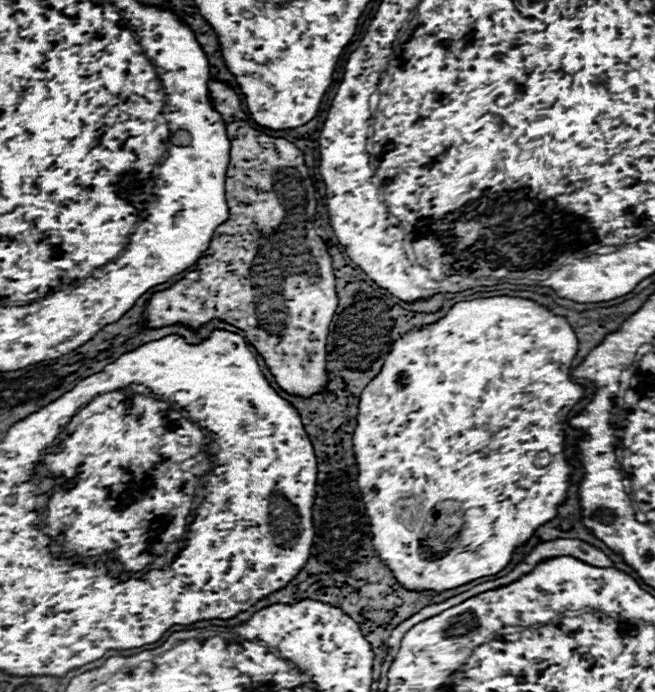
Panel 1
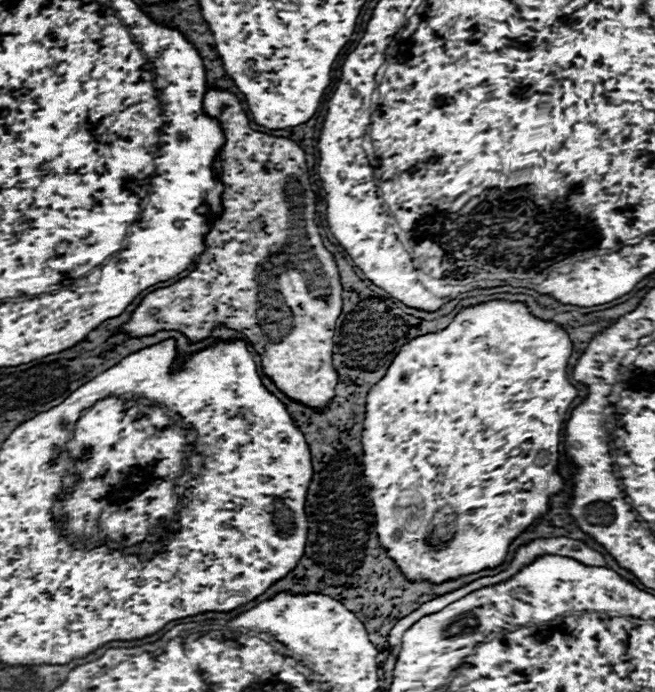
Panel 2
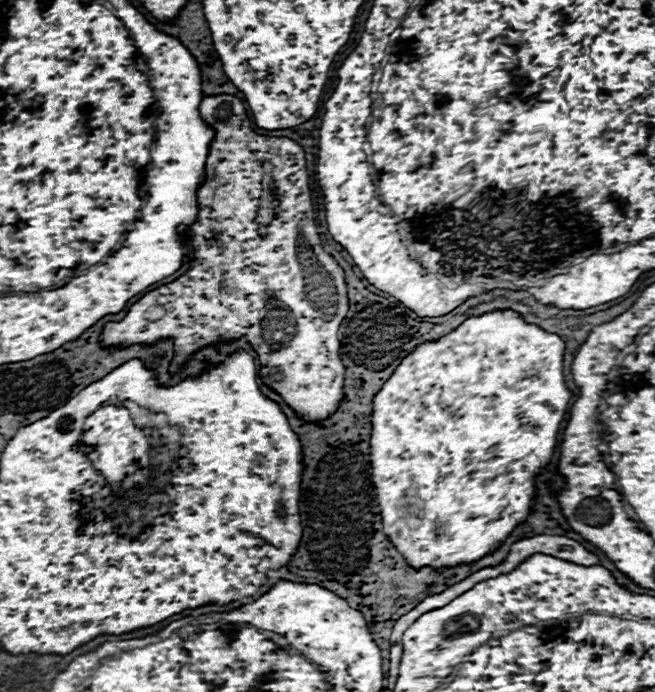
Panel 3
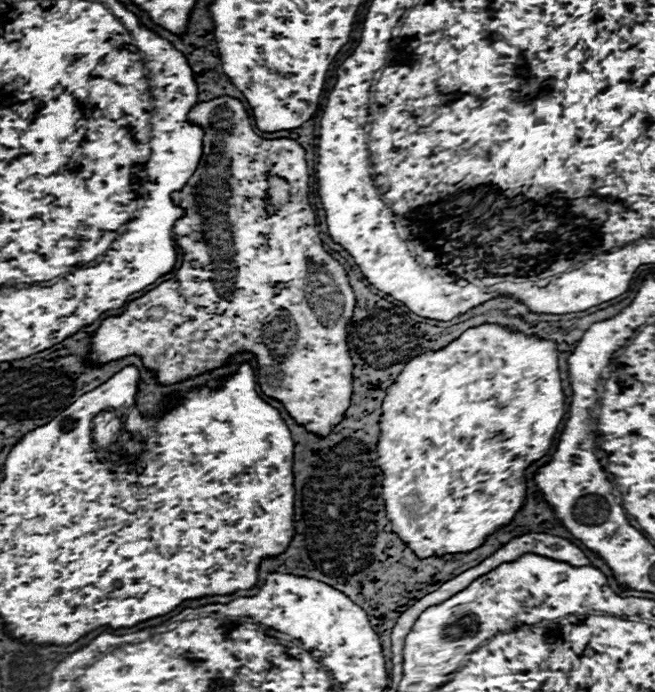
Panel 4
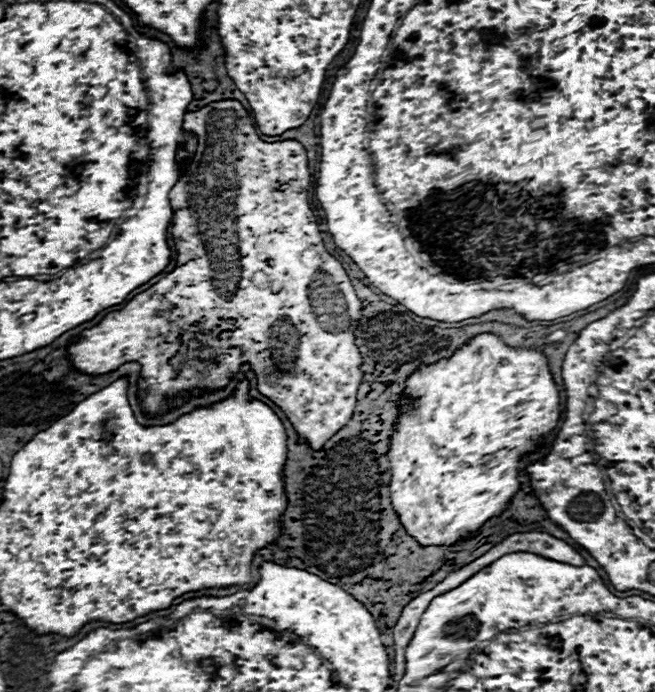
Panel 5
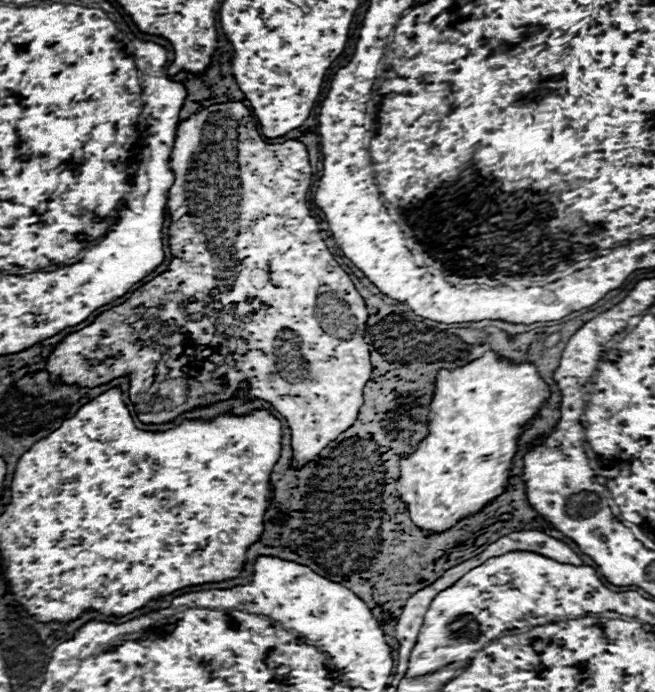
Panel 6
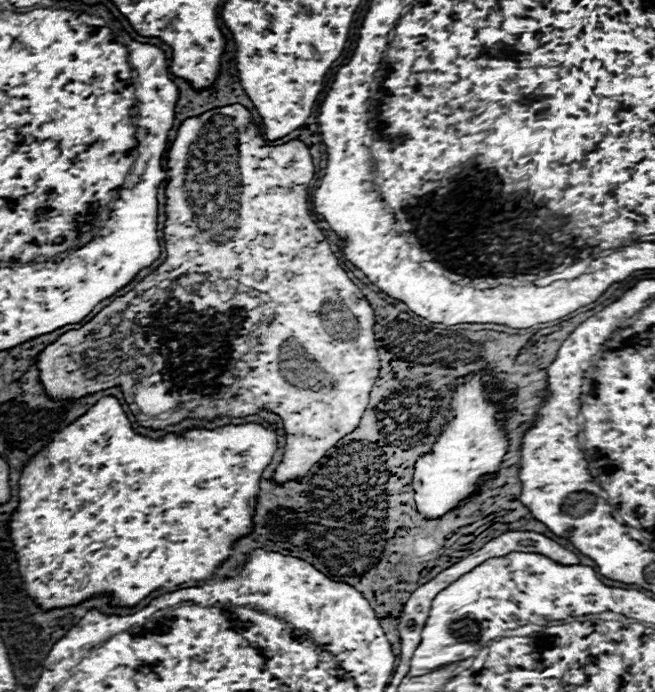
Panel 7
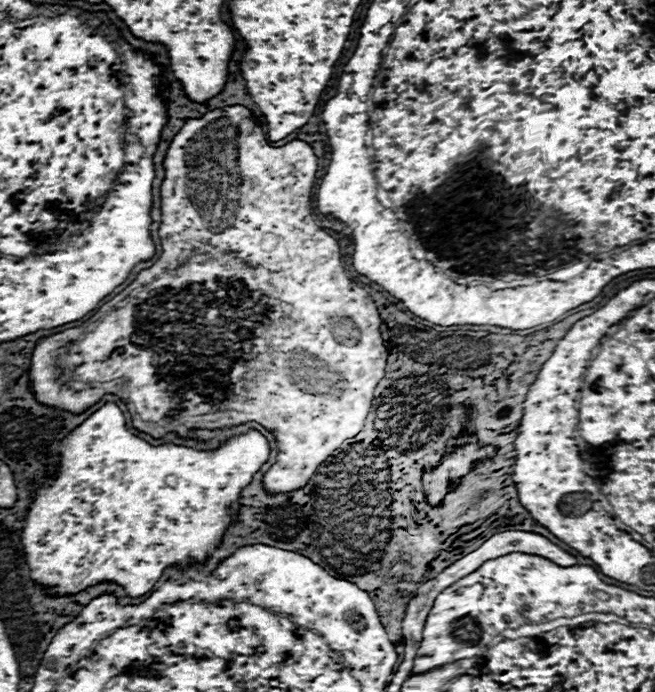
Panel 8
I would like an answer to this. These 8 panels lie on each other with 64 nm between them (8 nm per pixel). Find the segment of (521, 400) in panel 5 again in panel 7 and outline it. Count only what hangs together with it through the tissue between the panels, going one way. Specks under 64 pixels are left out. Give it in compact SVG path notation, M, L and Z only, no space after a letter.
M470 376L464 386L454 388L454 418L434 444L434 452L422 456L414 468L414 492L418 512L424 516L442 516L464 498L472 484L488 472L494 472L508 448L504 432L494 422L494 406L482 392L478 376Z

